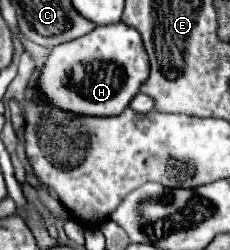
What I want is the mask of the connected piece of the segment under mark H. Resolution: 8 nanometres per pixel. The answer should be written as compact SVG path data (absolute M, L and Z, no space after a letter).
M122 21L96 27L90 35L62 43L48 55L40 75L42 95L66 111L80 115L118 115L150 75L150 63L140 33Z

